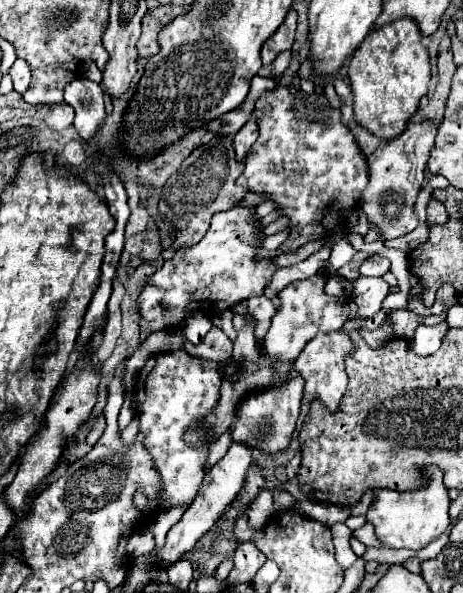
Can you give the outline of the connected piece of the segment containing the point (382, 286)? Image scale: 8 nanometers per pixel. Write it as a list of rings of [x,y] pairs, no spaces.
[[[357,276],[351,280],[353,286],[353,302],[357,304],[357,314],[363,318],[373,316],[381,310],[381,302],[389,294],[389,284],[383,278],[367,278]]]

